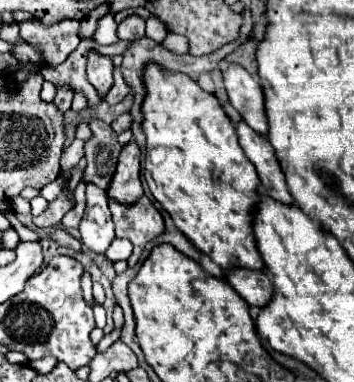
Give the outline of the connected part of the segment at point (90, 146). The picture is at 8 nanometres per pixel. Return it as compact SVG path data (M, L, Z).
M94 119L88 125L94 131L94 137L86 141L86 147L84 147L88 165L82 181L94 183L100 189L108 189L116 173L116 163L118 163L122 145L118 143L118 135L112 131L108 123Z

